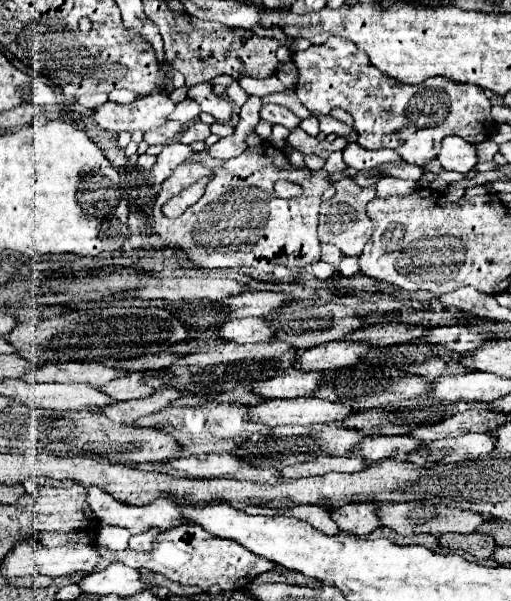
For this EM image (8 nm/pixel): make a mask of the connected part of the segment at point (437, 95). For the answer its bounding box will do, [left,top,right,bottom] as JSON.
[293,38,493,168]

